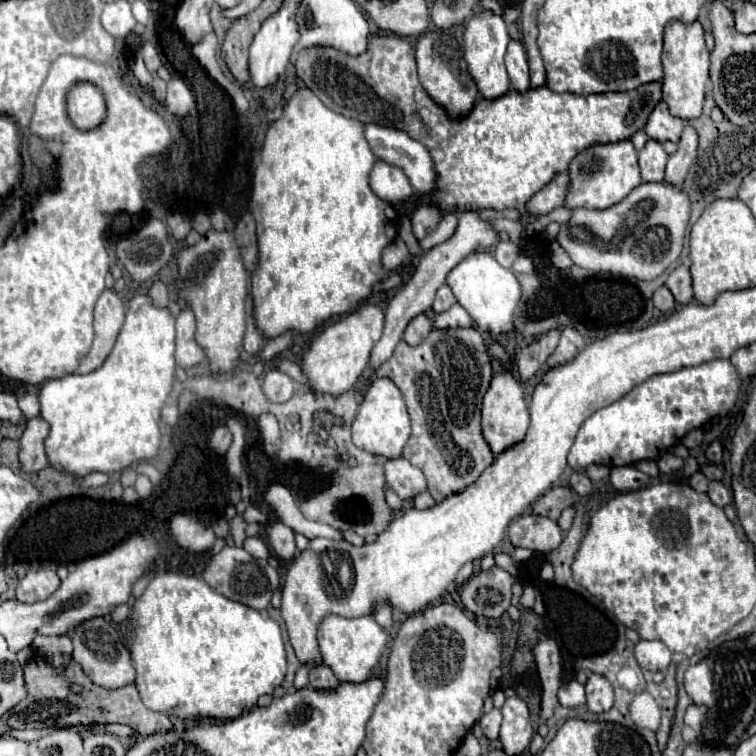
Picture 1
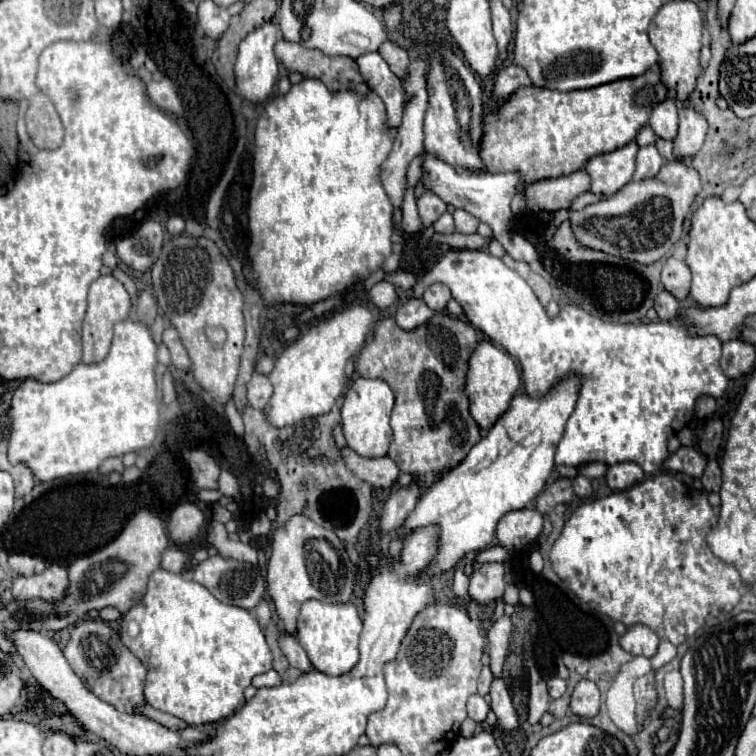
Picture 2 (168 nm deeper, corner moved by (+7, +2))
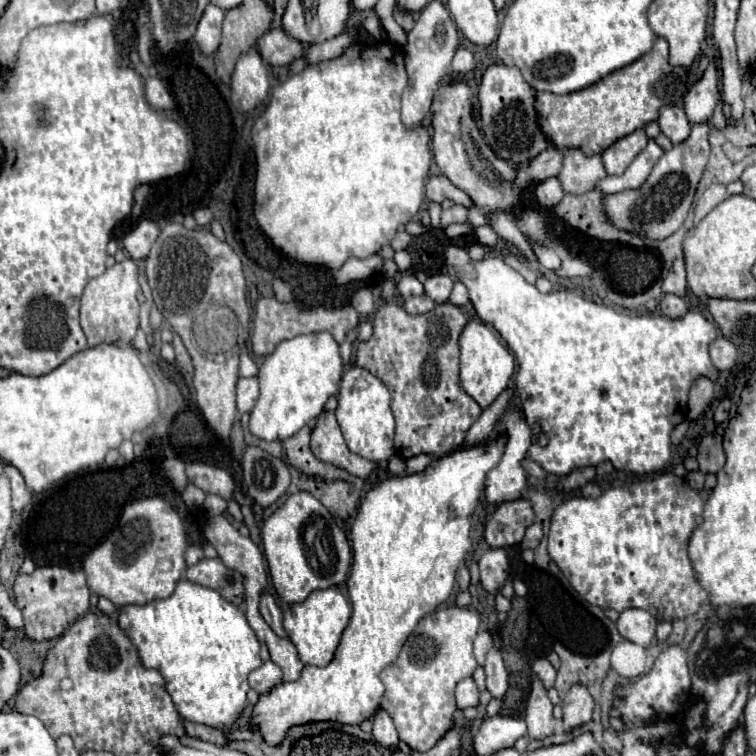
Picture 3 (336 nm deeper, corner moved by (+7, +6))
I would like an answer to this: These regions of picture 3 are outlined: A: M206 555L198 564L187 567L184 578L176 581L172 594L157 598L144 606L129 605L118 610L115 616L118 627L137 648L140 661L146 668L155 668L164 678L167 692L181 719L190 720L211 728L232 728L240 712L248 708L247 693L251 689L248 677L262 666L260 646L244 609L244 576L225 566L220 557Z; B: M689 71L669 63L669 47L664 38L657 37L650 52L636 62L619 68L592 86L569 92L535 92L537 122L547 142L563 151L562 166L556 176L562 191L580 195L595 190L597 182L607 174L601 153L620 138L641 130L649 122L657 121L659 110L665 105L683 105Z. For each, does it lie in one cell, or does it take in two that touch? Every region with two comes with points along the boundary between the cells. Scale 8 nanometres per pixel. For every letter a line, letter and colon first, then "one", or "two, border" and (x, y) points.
A: two, border (184, 578), (211, 587), (225, 599), (243, 607)
B: two, border (563, 151), (567, 148), (577, 148), (587, 156), (596, 153), (600, 154)

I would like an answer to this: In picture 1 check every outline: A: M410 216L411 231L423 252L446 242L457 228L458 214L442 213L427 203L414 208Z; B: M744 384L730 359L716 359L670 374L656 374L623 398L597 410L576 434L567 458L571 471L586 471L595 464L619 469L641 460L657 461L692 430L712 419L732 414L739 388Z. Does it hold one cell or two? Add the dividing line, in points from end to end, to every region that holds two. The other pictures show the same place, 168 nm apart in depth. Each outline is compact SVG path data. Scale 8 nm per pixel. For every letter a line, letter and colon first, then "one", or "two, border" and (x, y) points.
A: two, border (443, 214), (436, 226), (419, 241)
B: one

